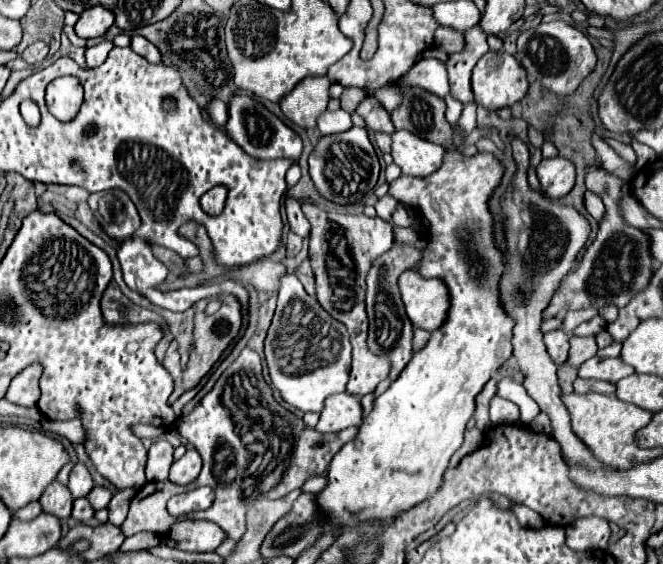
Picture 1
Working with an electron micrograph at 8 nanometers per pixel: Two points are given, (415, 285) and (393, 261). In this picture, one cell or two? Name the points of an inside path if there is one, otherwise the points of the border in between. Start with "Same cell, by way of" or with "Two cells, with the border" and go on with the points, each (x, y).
Two cells, with the border (414, 269), (403, 272), (398, 279), (403, 304), (414, 328)

